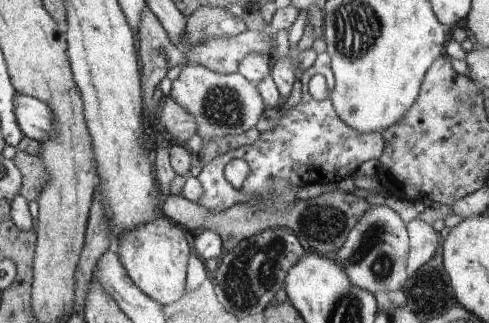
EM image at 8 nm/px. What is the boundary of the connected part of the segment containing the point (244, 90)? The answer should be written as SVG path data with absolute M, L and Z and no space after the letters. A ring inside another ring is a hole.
M189 62L181 68L178 78L171 82L170 97L194 116L200 137L214 140L222 136L243 135L257 127L265 102L258 90L238 72L220 74L202 64Z

